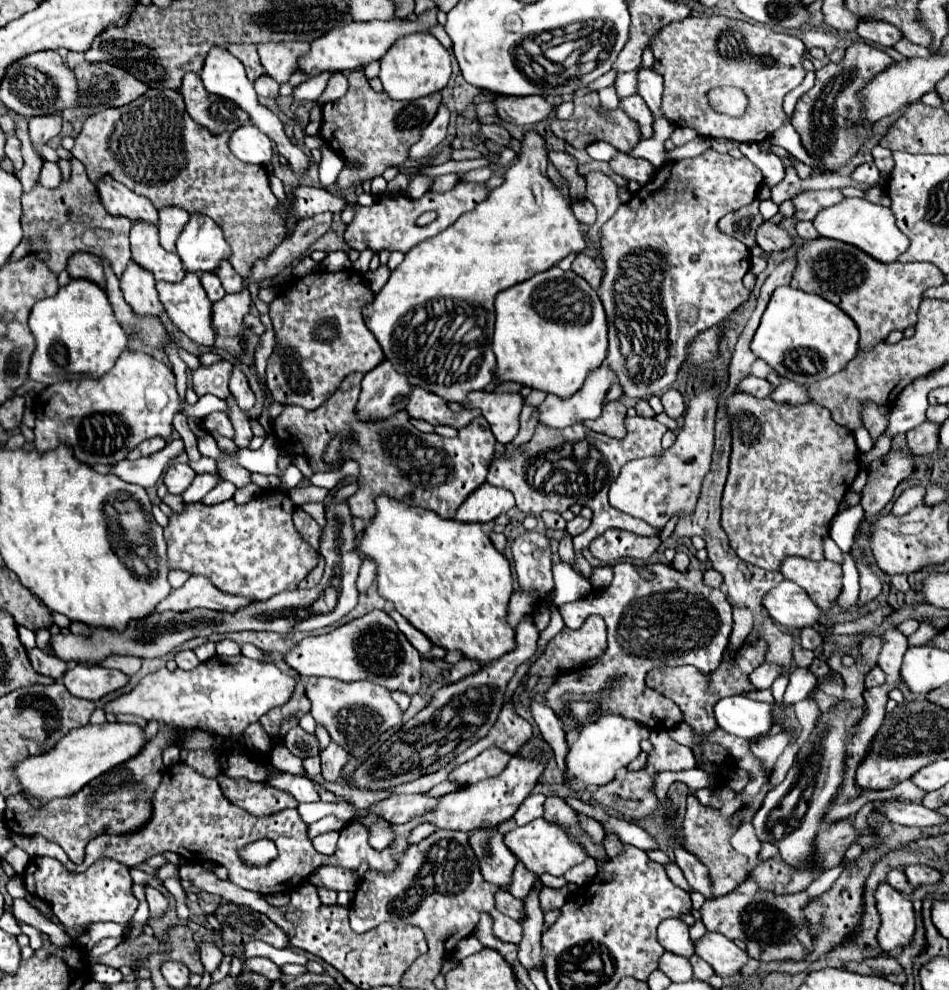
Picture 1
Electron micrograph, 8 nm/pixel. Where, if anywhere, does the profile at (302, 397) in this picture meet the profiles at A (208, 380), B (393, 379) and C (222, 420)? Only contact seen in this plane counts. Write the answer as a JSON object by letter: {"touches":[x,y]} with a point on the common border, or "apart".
{"A":"apart","B":{"touches":[374,366]},"C":"apart"}

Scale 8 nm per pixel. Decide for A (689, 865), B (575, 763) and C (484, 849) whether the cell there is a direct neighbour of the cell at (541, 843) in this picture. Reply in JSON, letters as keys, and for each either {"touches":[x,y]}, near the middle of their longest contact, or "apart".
{"A":"apart","B":"apart","C":{"touches":[509,849]}}

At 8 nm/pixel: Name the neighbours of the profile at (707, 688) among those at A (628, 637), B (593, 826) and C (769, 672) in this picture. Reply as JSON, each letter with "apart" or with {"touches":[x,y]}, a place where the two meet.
{"A":{"touches":[661,693]},"B":"apart","C":{"touches":[751,673]}}

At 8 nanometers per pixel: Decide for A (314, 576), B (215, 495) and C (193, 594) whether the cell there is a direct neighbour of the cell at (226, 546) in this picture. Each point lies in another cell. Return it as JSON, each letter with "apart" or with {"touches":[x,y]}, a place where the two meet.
{"A":{"touches":[309,571]},"B":{"touches":[215,504]},"C":{"touches":[221,589]}}

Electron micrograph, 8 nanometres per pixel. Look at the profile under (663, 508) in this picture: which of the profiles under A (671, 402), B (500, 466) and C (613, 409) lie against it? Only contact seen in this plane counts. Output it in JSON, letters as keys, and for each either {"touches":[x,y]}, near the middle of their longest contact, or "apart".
{"A":{"touches":[685,409]},"B":{"touches":[621,509]},"C":"apart"}

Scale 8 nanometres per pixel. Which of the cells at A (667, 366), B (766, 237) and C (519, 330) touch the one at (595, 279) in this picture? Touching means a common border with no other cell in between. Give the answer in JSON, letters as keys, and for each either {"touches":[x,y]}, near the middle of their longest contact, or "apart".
{"A":{"touches":[602,276]},"B":"apart","C":{"touches":[585,280]}}

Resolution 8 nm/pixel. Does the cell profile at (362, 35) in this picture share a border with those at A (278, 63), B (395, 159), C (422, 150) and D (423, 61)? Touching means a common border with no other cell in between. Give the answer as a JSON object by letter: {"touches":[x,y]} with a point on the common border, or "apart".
{"A":{"touches":[301,55]},"B":{"touches":[354,68]},"C":"apart","D":{"touches":[399,38]}}

